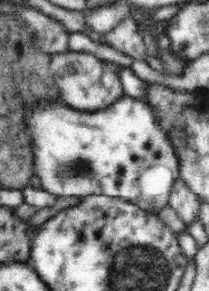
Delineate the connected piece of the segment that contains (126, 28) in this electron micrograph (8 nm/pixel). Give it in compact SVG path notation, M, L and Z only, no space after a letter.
M133 18L119 22L115 28L109 30L109 33L105 33L106 42L133 60L145 60L148 56L147 47L142 33L137 30L137 24Z

